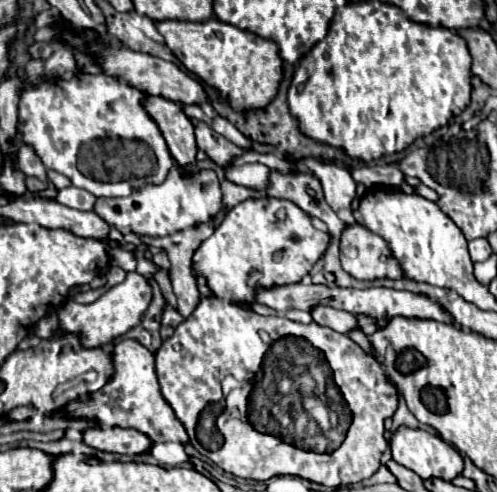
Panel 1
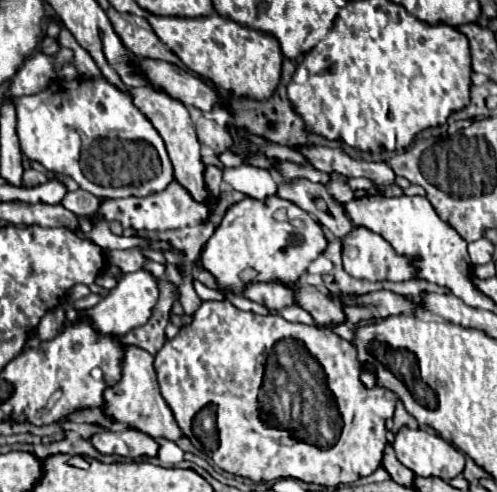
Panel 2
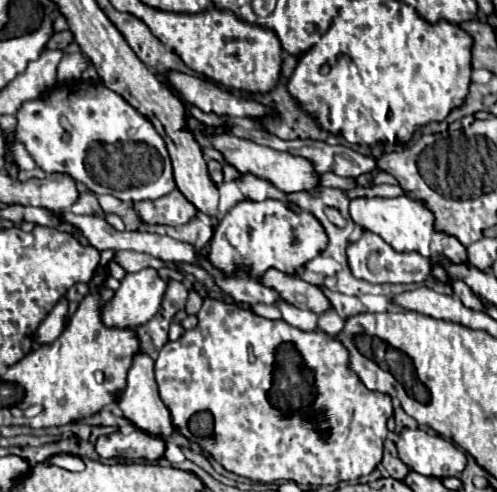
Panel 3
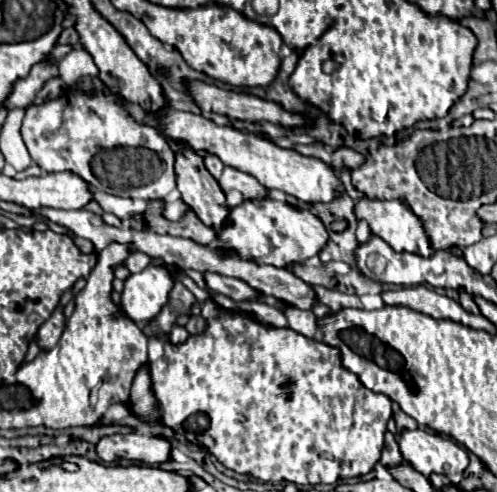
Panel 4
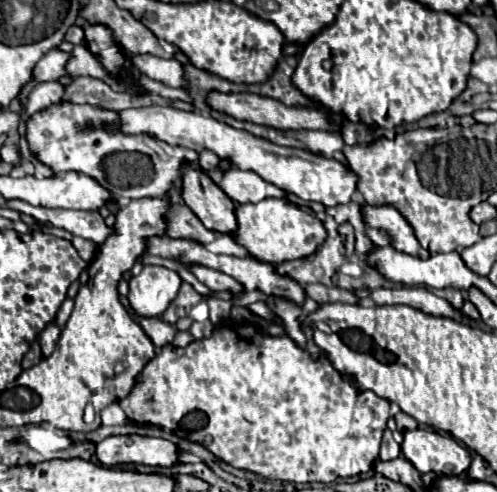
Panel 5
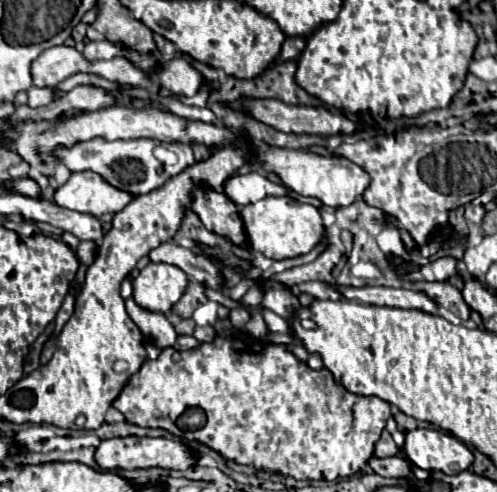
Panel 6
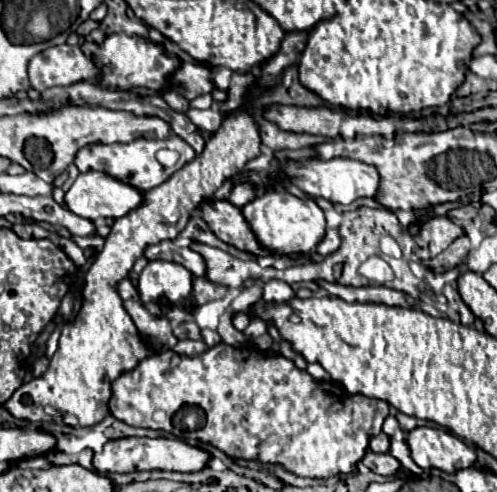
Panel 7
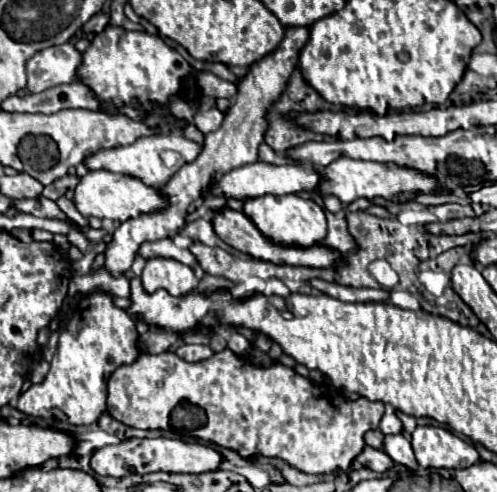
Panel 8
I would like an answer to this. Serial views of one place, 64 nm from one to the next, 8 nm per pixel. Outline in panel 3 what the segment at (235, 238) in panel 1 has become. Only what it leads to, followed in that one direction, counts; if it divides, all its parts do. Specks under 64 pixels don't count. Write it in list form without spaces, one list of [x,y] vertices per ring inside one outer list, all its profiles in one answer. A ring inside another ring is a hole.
[[[244,200],[238,202],[216,226],[210,240],[208,262],[224,276],[238,276],[246,268],[252,278],[260,278],[266,264],[268,268],[294,276],[296,270],[316,258],[326,244],[328,236],[322,224],[310,212],[294,212],[294,208],[284,200]]]

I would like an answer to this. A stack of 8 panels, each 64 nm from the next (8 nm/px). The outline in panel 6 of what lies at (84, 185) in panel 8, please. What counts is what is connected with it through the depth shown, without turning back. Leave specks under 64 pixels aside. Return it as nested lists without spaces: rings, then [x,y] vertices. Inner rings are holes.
[[[72,172],[66,184],[52,192],[50,200],[60,208],[100,218],[106,212],[120,212],[132,196],[110,186],[94,172]]]

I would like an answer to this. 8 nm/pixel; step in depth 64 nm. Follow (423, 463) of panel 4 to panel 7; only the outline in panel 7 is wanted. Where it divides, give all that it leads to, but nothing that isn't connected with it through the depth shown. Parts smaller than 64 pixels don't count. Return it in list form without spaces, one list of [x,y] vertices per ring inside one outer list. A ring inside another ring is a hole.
[[[414,428],[408,432],[406,444],[412,460],[424,470],[438,468],[452,474],[476,462],[474,448],[442,428]]]

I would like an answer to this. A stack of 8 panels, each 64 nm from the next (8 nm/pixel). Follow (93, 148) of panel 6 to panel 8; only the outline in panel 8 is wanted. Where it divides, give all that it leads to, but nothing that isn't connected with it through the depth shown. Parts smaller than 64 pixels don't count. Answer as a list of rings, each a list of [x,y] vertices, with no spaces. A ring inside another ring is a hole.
[[[172,132],[172,134],[162,134],[162,136],[140,138],[140,140],[136,140],[136,142],[130,144],[130,146],[104,148],[104,150],[100,150],[100,152],[94,152],[92,156],[86,156],[82,164],[84,164],[88,170],[108,170],[108,172],[118,172],[118,174],[126,174],[126,176],[136,176],[136,178],[142,180],[144,184],[148,184],[148,186],[152,186],[152,188],[160,188],[160,186],[164,186],[164,184],[170,180],[170,176],[172,176],[182,164],[196,160],[196,156],[200,154],[200,150],[202,150],[202,148],[200,148],[196,142],[184,138],[184,136],[178,134],[178,132],[176,132],[176,134]],[[164,150],[174,150],[174,152],[180,154],[180,160],[176,162],[176,166],[166,168],[166,166],[162,164],[160,152],[164,152]]]

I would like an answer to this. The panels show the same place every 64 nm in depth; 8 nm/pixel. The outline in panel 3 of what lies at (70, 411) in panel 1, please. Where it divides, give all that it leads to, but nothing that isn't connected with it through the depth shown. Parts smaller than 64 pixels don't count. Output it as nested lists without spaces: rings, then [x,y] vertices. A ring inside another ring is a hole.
[[[138,352],[132,358],[132,368],[128,370],[128,378],[126,378],[126,388],[116,394],[116,404],[126,420],[130,420],[136,428],[140,428],[148,434],[166,438],[166,436],[174,434],[174,430],[176,430],[166,404],[158,396],[158,386],[154,380],[154,360],[146,352]]]

